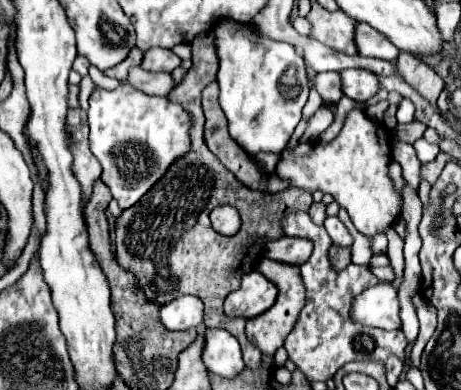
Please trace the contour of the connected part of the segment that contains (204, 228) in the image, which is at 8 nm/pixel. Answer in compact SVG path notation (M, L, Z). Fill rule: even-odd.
M213 31L197 35L191 45L193 45L193 67L187 71L183 83L169 93L169 99L181 103L185 111L189 111L193 117L191 155L185 155L181 157L181 161L173 163L165 173L165 177L157 181L151 187L151 191L143 195L141 201L137 201L133 207L125 209L117 217L115 257L121 263L121 267L137 275L141 289L151 301L165 305L181 295L197 295L199 299L203 299L205 325L223 327L231 335L235 335L237 341L241 343L245 365L251 369L259 369L263 363L261 361L263 353L245 337L245 319L225 317L223 301L231 291L239 289L241 277L259 265L265 251L265 243L285 235L281 227L281 219L285 217L285 213L309 211L313 199L311 193L297 189L285 189L275 195L249 189L235 175L231 175L231 171L225 169L221 161L209 151L209 147L203 141L201 91L211 81L215 81L219 69ZM223 203L241 203L241 229L231 237L219 235L209 221L209 213ZM251 209L253 209L253 225L251 225Z

